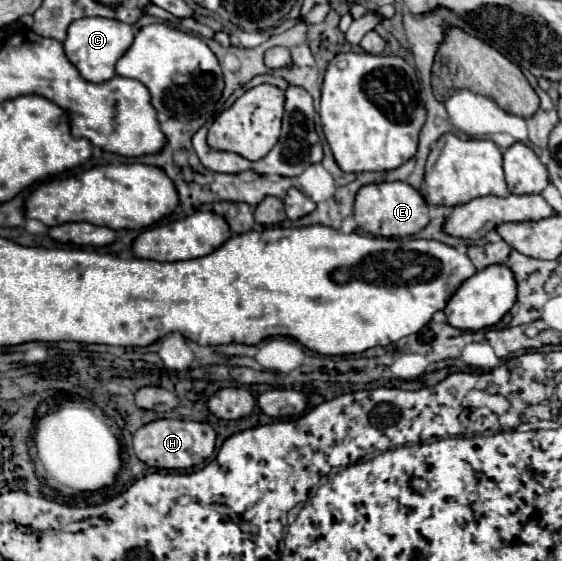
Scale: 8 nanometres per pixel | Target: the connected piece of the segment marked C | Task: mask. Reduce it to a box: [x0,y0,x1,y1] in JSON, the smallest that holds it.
[63,18,135,82]

